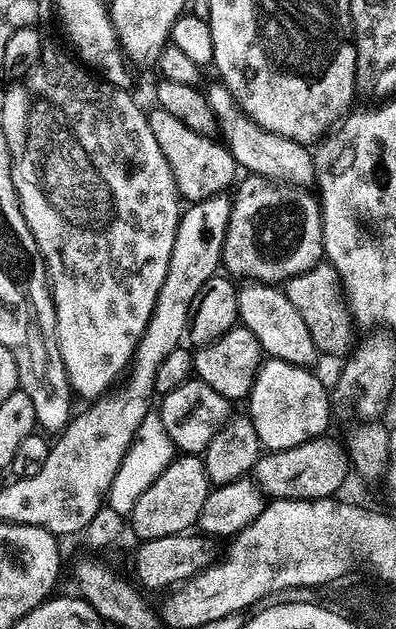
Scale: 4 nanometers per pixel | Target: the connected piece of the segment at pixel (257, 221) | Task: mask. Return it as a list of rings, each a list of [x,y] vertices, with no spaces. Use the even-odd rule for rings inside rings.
[[[259,176],[245,179],[235,187],[236,194],[232,198],[230,224],[224,241],[223,269],[240,280],[269,284],[284,284],[289,278],[299,278],[324,258],[319,201],[299,186]]]

